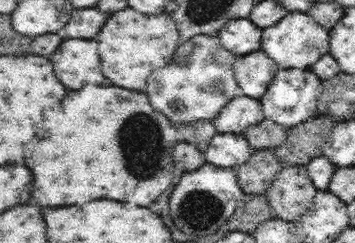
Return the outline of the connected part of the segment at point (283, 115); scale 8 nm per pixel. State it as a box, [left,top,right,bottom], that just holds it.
[259,68,323,128]

